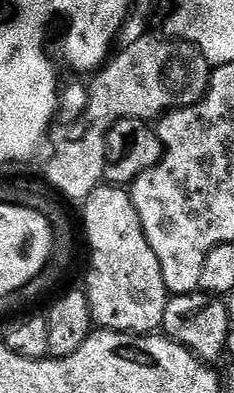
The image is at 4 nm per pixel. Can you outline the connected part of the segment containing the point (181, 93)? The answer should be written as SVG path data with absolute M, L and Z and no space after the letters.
M148 35L137 39L137 43L120 48L94 74L95 82L90 82L91 99L87 114L82 119L83 125L76 123L54 130L55 150L47 161L45 181L56 194L82 203L94 189L104 184L107 132L121 119L150 122L151 117L162 118L163 114L170 113L172 109L195 105L207 95L213 72L211 62L190 41L163 37Z

